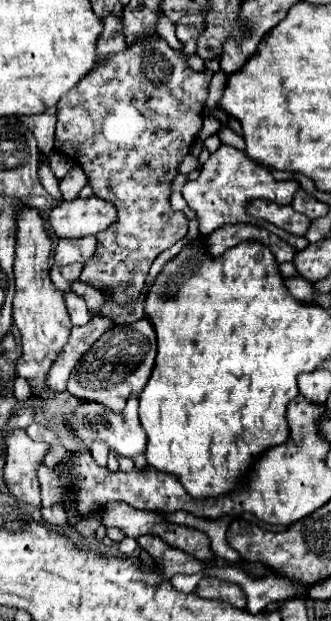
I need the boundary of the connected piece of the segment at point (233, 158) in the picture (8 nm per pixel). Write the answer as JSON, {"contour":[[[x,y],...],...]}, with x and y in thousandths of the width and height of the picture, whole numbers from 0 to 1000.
{"contour":[[[671,232],[616,264],[610,280],[598,290],[586,293],[562,293],[550,303],[550,316],[568,325],[568,332],[592,341],[592,354],[598,354],[598,367],[616,380],[628,380],[634,374],[647,374],[653,367],[677,364],[677,361],[767,361],[782,366],[804,367],[810,372],[834,377],[852,386],[864,388],[876,396],[894,396],[888,403],[912,403],[918,396],[931,396],[931,386],[918,380],[888,380],[864,372],[773,351],[755,351],[737,335],[749,329],[749,322],[761,319],[804,319],[822,322],[834,329],[876,329],[888,309],[906,303],[906,296],[894,290],[864,290],[864,293],[840,293],[828,290],[822,277],[785,264],[773,264],[767,258],[755,258],[731,242],[713,242],[707,235],[683,235]]]}

